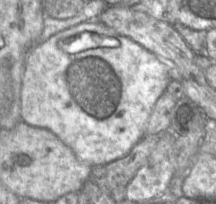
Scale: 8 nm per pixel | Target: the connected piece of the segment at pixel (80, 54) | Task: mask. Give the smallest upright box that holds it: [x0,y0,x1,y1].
[21,20,171,167]

